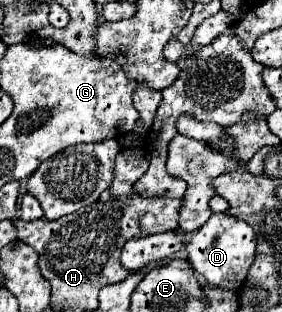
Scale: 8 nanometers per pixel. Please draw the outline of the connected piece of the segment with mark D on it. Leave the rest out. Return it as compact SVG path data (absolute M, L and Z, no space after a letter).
M215 213L191 235L191 241L187 243L187 259L191 267L213 287L239 291L245 283L251 263L255 261L255 231L243 219L227 213Z

